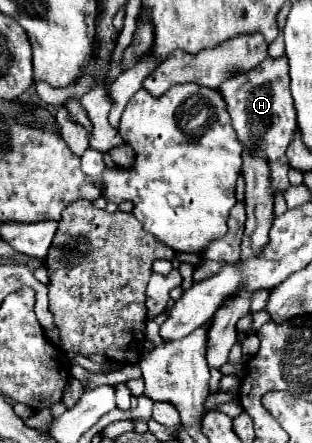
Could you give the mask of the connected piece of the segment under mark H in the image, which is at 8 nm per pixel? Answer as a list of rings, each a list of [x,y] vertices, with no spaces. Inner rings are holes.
[[[266,58],[254,70],[228,78],[218,88],[226,100],[228,112],[232,116],[234,130],[238,140],[242,142],[244,150],[248,146],[260,146],[266,154],[272,170],[272,190],[286,190],[288,182],[288,160],[286,160],[286,146],[292,140],[296,130],[296,116],[294,116],[294,100],[290,96],[290,76],[288,76],[288,60],[282,58]]]

